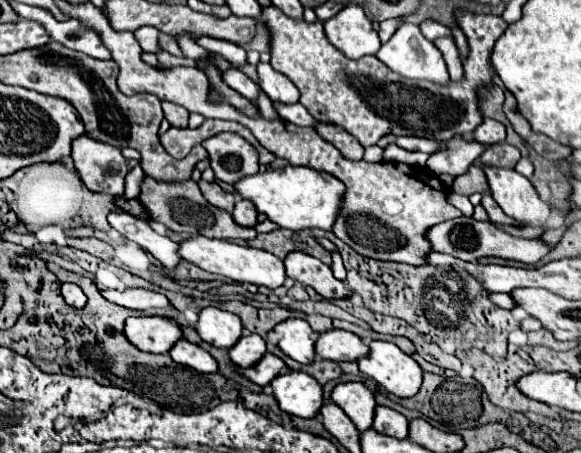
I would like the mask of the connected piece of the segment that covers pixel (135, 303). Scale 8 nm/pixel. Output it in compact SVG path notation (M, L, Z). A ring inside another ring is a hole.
M103 289L101 295L121 307L129 309L157 309L157 307L171 307L169 299L161 293L147 291L147 289L125 289L125 291L115 291L115 289Z

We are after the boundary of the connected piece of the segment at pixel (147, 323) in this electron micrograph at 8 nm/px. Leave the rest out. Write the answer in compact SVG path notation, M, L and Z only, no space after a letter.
M129 317L125 323L127 339L141 351L169 353L169 349L183 339L181 327L167 317Z

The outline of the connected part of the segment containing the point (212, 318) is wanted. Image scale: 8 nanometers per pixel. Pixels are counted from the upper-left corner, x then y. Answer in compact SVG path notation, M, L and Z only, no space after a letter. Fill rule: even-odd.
M205 307L199 313L197 331L205 343L221 349L231 349L243 335L243 323L233 313L221 311L217 307Z

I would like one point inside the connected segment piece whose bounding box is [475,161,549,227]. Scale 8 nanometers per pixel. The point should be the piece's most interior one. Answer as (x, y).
(514, 193)

